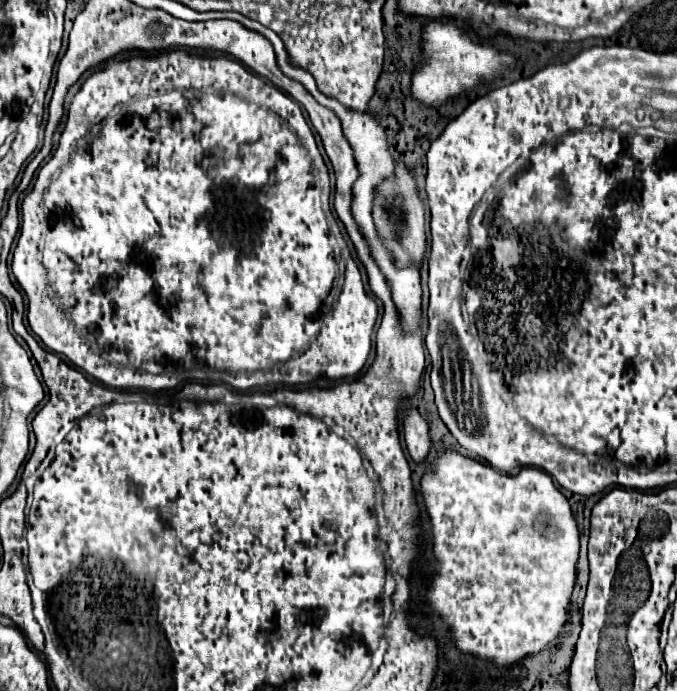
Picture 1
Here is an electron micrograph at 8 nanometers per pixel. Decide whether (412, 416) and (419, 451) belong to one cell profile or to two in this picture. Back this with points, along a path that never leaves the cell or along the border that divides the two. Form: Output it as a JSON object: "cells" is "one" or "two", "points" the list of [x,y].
{"cells":"one","points":[[424,437]]}

